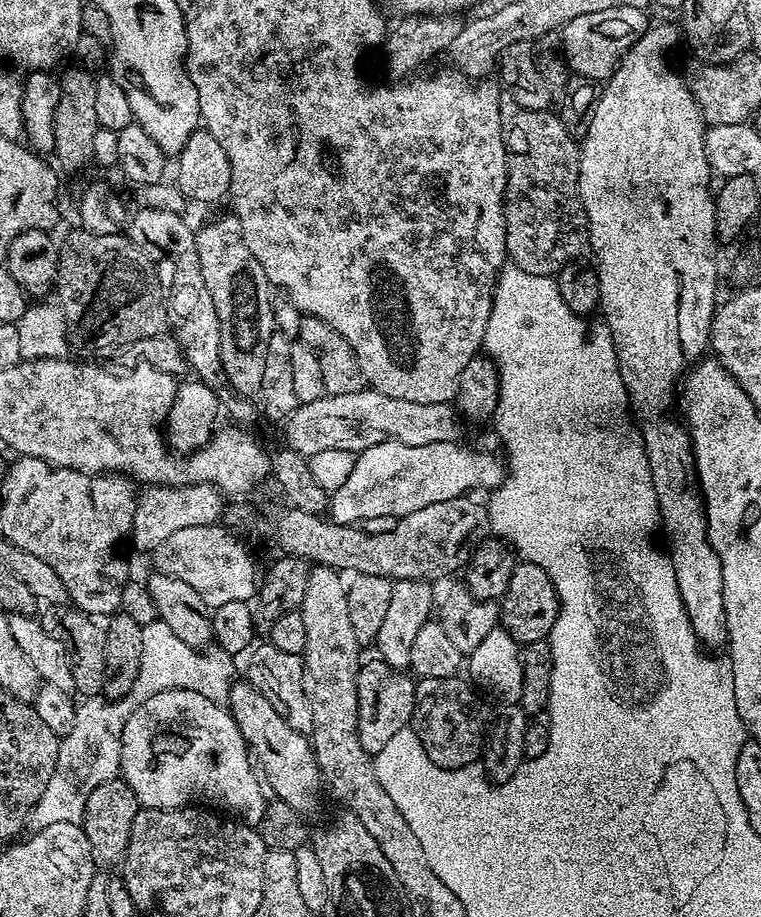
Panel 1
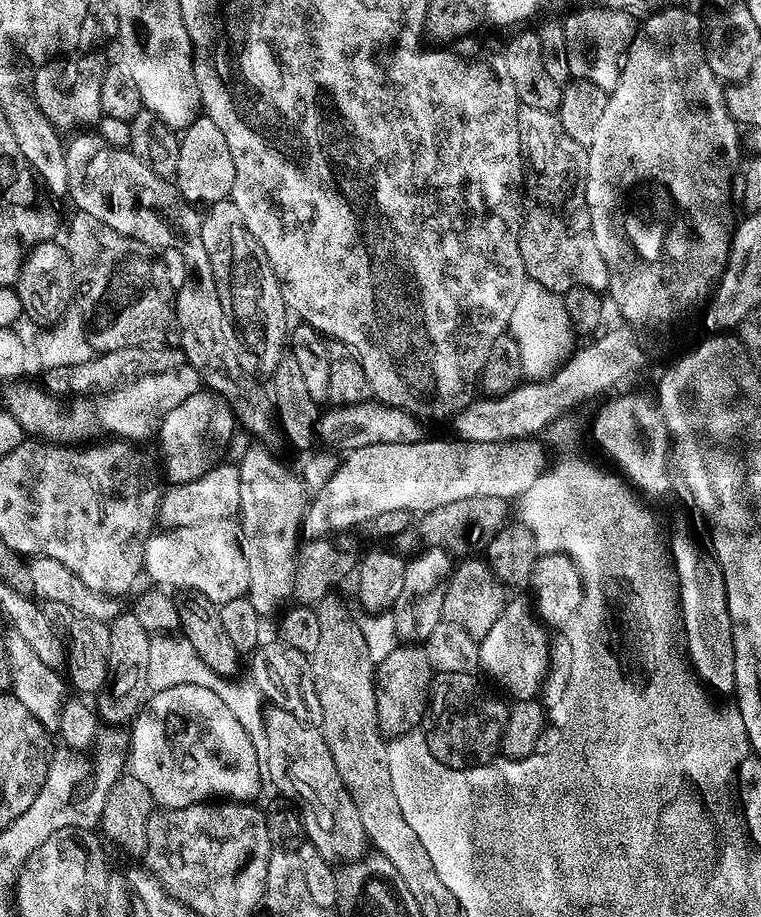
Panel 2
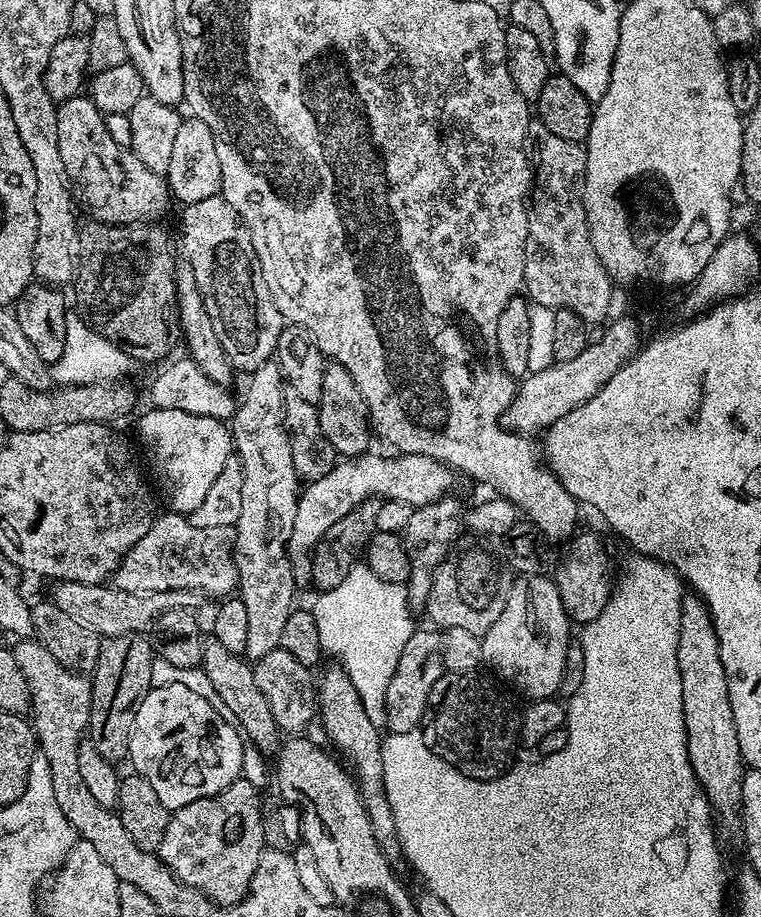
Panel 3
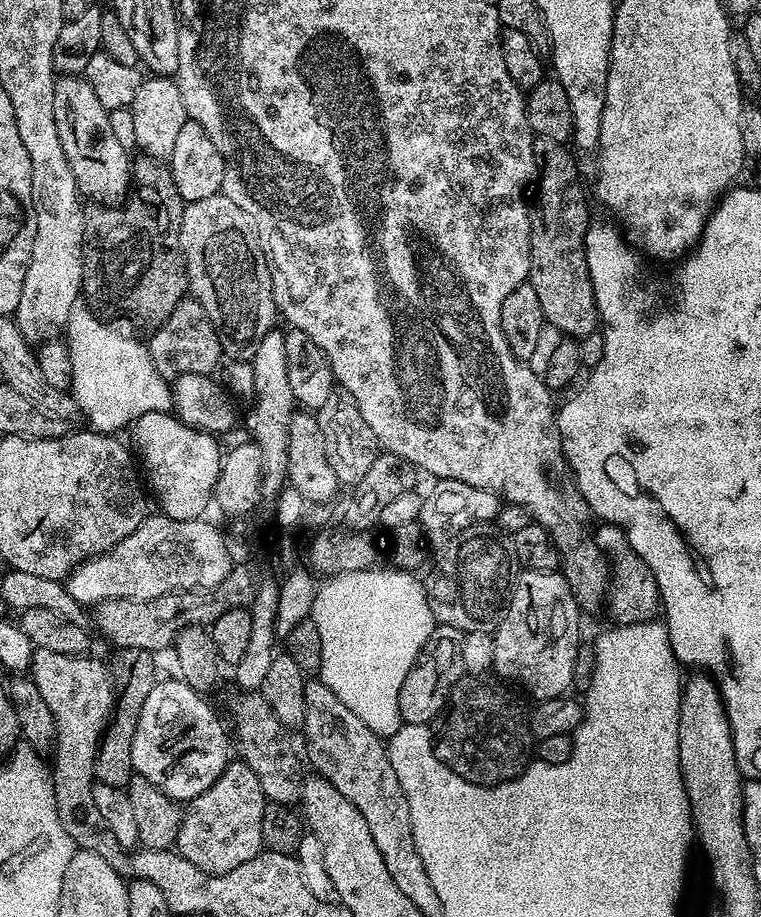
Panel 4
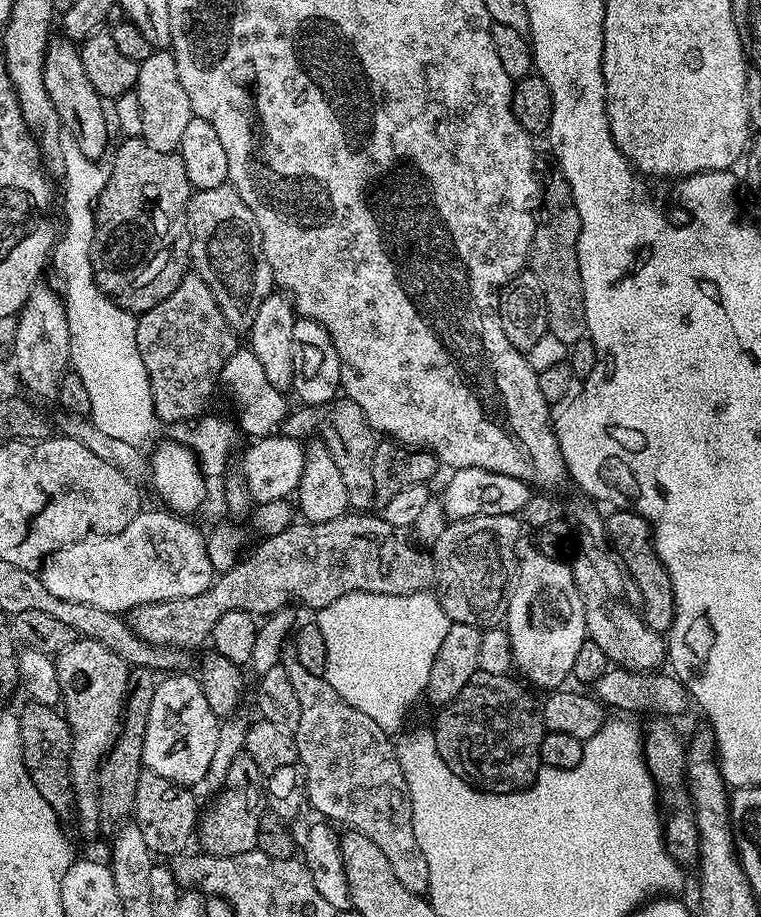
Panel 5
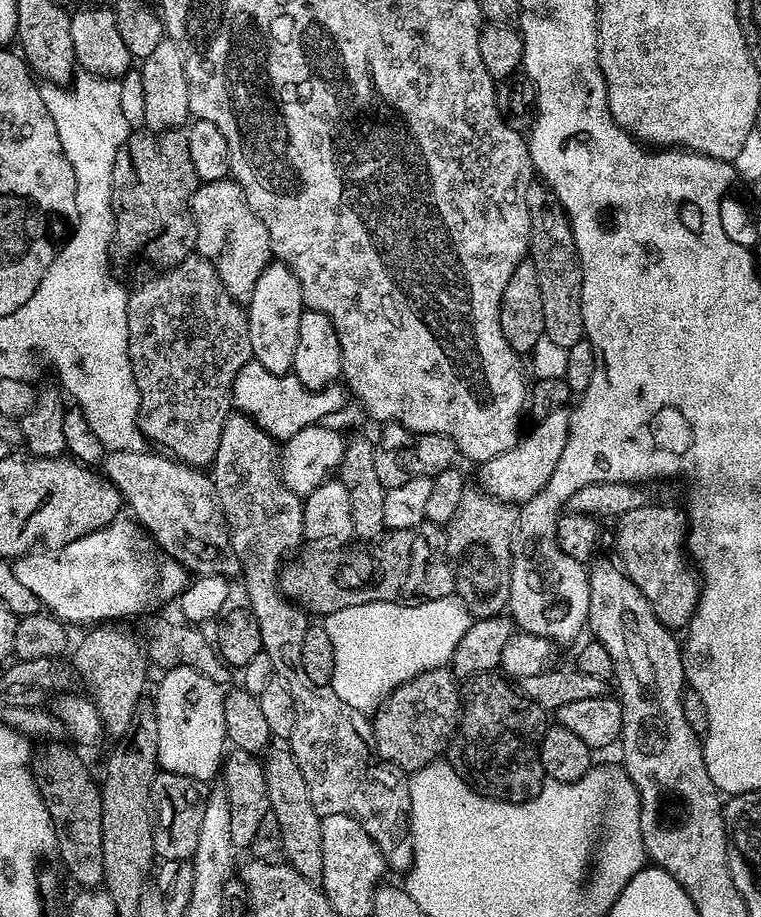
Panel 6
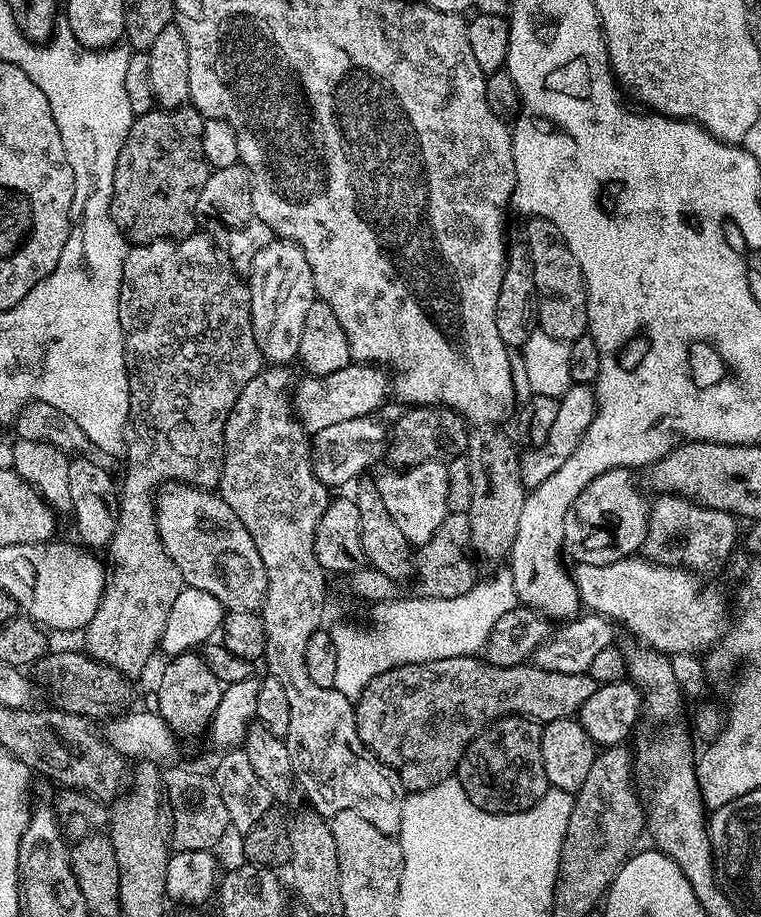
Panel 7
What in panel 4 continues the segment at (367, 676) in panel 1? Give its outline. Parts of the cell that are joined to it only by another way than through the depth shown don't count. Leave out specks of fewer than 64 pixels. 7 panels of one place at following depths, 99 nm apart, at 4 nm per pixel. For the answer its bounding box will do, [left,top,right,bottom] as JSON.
[398,624,465,726]

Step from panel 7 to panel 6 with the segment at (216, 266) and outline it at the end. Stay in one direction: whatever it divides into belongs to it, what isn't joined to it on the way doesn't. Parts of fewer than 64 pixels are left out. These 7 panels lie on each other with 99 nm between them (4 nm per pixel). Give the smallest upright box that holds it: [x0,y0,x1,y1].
[74,254,252,738]

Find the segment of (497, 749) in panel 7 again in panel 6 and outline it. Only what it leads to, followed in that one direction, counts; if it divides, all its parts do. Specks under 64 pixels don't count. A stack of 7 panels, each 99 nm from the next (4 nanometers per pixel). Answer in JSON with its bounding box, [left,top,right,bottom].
[446,671,550,804]

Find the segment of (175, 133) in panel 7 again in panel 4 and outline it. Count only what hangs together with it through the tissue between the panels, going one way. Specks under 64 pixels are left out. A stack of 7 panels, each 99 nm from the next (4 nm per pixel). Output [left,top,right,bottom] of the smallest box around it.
[82,155,190,326]

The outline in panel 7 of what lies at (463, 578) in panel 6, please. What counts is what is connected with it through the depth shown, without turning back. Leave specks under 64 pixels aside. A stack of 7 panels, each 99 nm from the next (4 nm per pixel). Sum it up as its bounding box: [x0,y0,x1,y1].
[466,426,526,557]

